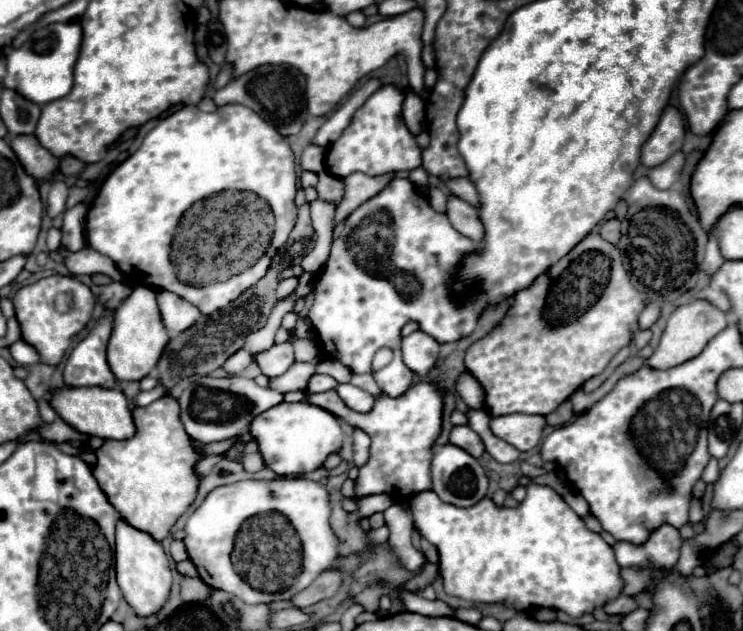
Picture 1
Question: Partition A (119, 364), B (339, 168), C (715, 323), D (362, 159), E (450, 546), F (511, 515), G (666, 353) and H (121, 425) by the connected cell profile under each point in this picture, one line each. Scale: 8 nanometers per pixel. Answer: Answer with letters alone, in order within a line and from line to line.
A
B D
C G
E F
H

